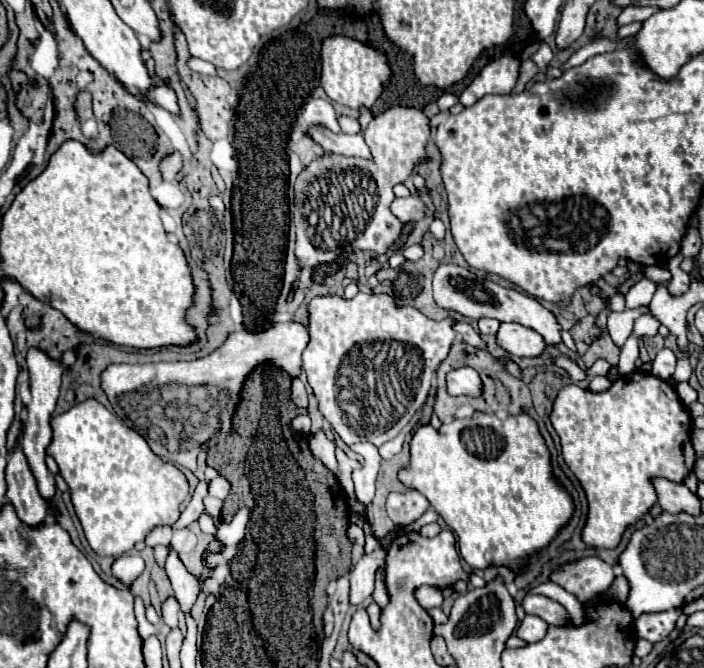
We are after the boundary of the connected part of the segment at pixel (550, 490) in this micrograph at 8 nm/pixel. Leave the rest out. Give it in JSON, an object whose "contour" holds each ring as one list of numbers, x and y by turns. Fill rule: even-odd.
{"contour":[[477,413,473,419,453,419,439,429,427,423,413,433,409,451,411,459,409,465,399,471,399,481,407,489,417,489,427,497,431,507,457,535,461,557,475,569,509,565,519,571,527,555,545,547,573,513,573,501,553,479,549,449,537,423,527,413,509,415,503,421,497,415]]}

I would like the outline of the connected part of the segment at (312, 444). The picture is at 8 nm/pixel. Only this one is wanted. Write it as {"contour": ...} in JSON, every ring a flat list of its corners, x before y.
{"contour":[[319,429,317,433,311,433,315,437,309,439,309,449,311,453,335,475,339,475,339,467,337,467,337,459,335,459,335,445,331,443,331,439,327,439,325,429]]}

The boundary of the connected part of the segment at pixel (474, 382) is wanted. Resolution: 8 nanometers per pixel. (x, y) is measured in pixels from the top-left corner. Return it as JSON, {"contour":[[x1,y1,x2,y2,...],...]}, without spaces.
{"contour":[[459,367,453,369,447,375,447,389,451,395,471,395,479,397,481,395,481,379,479,373,471,367]]}

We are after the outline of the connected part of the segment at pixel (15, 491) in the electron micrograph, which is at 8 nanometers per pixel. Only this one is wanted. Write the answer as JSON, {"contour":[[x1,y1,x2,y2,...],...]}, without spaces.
{"contour":[[15,445,5,467,7,499,13,503,19,519,27,525,39,525,45,519,45,501,39,495,35,475,27,463,21,445]]}

